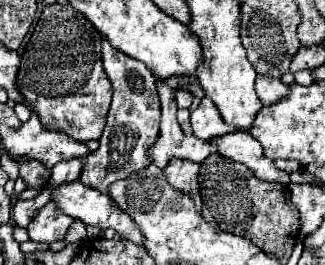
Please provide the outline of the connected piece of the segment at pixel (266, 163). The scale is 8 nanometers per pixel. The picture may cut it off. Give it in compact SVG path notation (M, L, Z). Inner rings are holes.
M232 132L228 136L212 138L210 142L214 142L214 146L218 146L218 154L222 154L234 162L246 164L260 180L278 182L278 184L290 182L290 176L286 172L278 170L274 166L274 162L264 156L262 146L248 132Z

